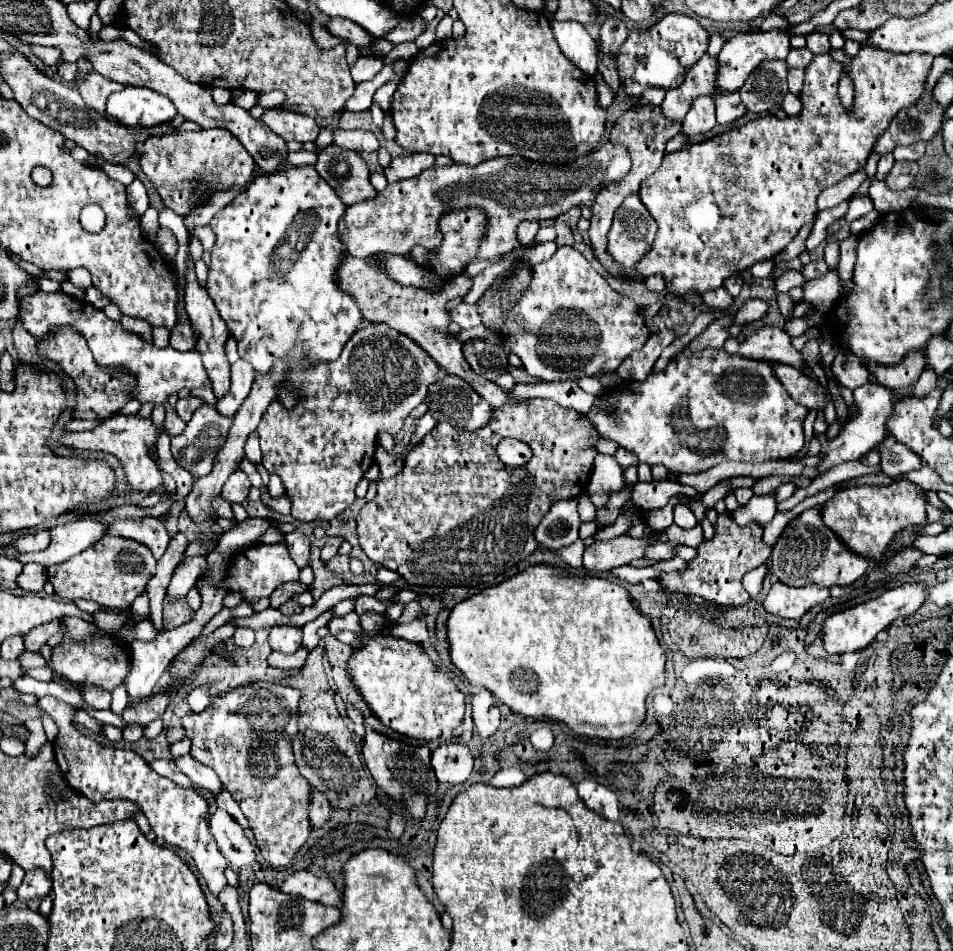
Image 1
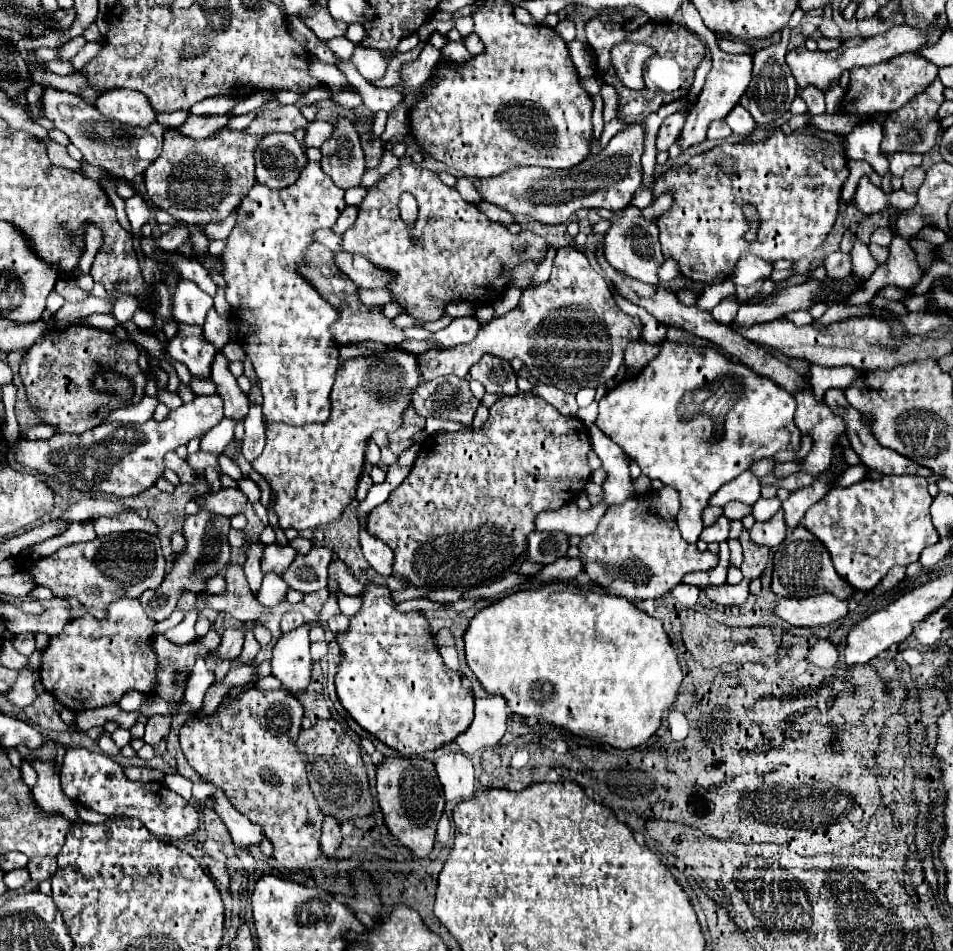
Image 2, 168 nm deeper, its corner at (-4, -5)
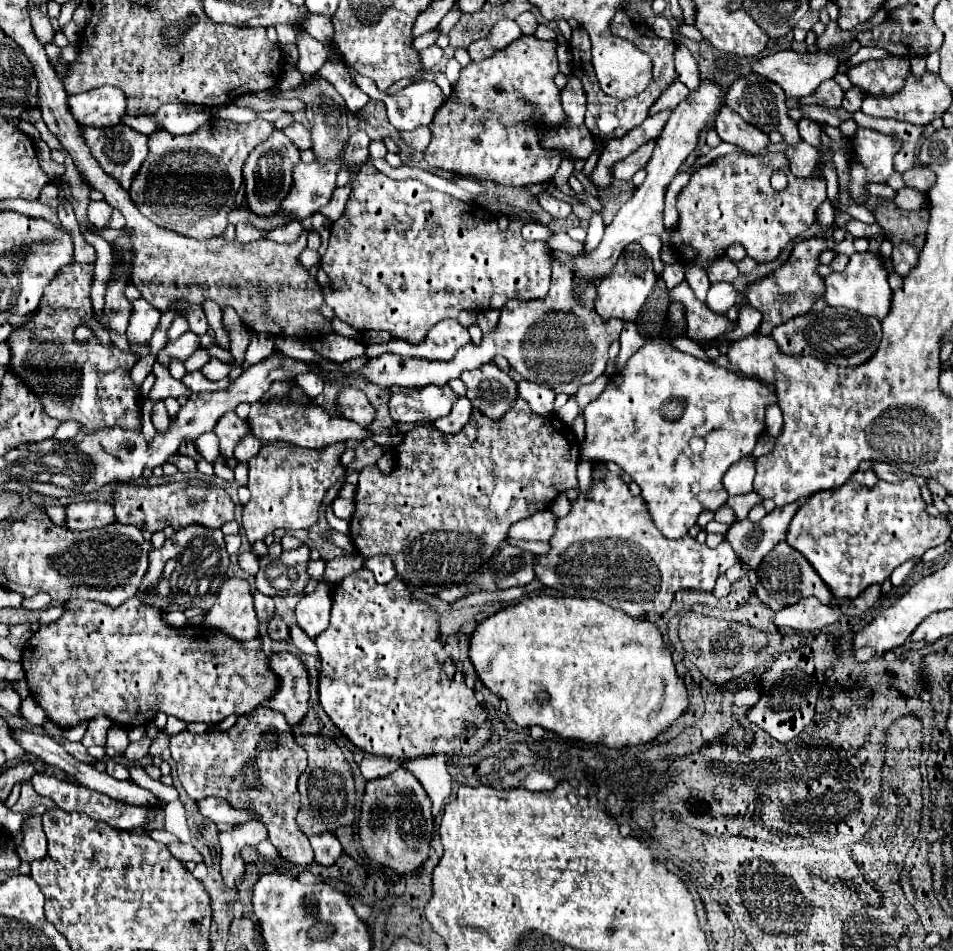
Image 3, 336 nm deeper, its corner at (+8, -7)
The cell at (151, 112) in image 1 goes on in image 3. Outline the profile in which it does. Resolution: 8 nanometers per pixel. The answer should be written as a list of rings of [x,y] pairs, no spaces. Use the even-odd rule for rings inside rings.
[[[104,85],[68,99],[70,111],[78,123],[92,127],[114,127],[126,117],[124,91]]]

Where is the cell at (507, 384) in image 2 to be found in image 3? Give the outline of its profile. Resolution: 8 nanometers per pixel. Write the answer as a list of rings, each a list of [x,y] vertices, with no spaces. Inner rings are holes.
[[[486,363],[474,371],[464,371],[460,375],[460,379],[466,383],[468,391],[466,391],[466,397],[472,401],[472,407],[484,411],[484,415],[492,417],[492,419],[498,419],[498,415],[502,415],[504,411],[508,411],[508,407],[512,407],[514,399],[518,397],[518,391],[516,391],[516,381],[512,377],[508,377],[504,371],[500,371],[494,363]]]

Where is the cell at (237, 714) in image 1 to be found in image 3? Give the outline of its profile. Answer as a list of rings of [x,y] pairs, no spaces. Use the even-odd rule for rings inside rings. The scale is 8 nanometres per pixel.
[[[258,707],[252,713],[240,715],[236,725],[228,731],[212,731],[212,733],[190,733],[182,731],[170,737],[170,753],[176,761],[178,777],[186,789],[186,793],[198,801],[204,797],[220,797],[228,801],[234,809],[248,809],[258,815],[258,819],[268,829],[270,843],[278,849],[278,857],[290,865],[310,865],[314,861],[314,853],[306,833],[296,823],[296,813],[300,809],[300,795],[296,789],[296,781],[306,769],[306,751],[296,745],[294,735],[290,731],[288,721],[280,711],[270,707]]]

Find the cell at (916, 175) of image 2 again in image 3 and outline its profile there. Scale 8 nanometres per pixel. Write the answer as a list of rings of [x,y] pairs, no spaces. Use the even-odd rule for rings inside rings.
[[[912,167],[906,173],[902,173],[902,179],[904,179],[904,185],[910,189],[928,191],[934,185],[936,175],[926,167]]]

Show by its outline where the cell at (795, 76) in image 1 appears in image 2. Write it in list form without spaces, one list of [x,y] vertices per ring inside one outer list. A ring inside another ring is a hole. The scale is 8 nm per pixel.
[[[810,85],[810,87],[800,91],[800,97],[808,103],[808,113],[810,115],[820,115],[820,113],[826,111],[826,107],[824,107],[824,93],[820,89]]]

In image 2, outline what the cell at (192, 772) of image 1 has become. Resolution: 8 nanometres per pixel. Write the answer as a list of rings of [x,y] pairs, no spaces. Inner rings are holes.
[[[214,789],[212,797],[214,797],[214,809],[226,823],[236,849],[250,849],[254,845],[260,845],[266,839],[264,829],[260,829],[260,825],[252,823],[246,815],[238,813],[220,789]]]

